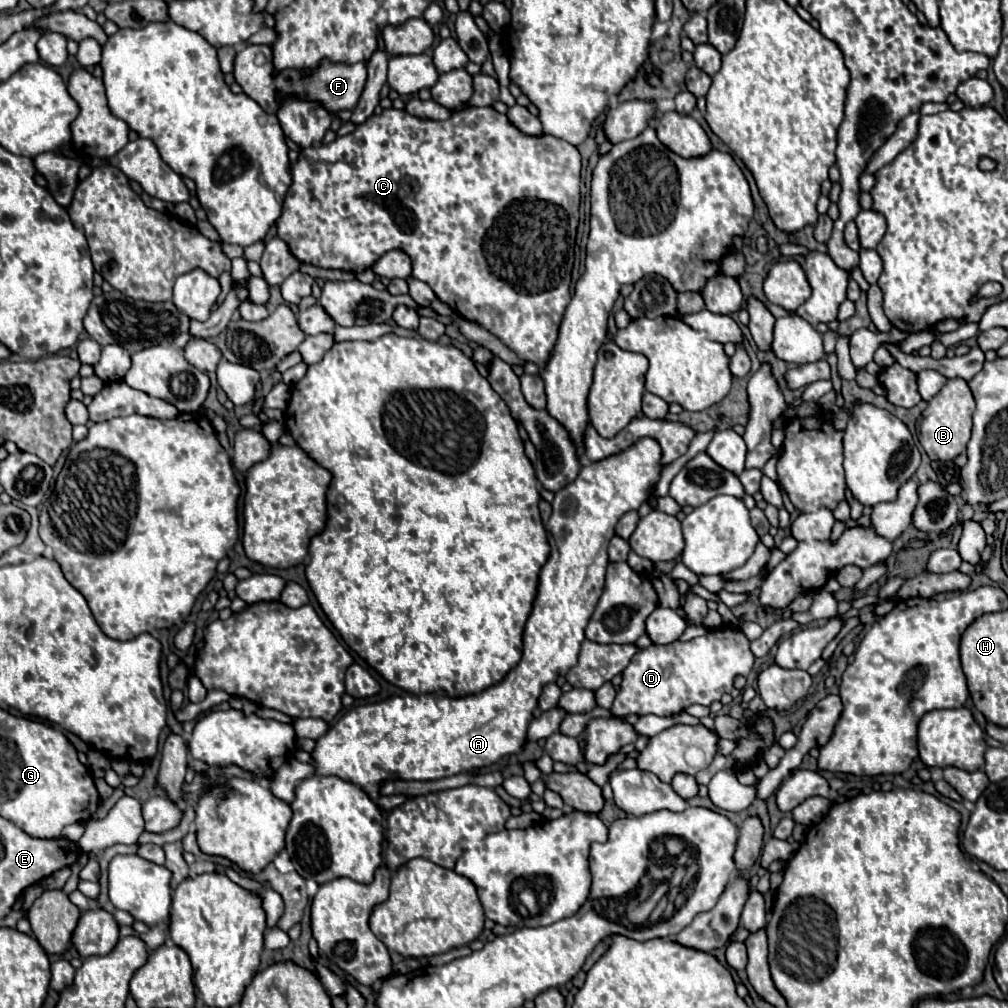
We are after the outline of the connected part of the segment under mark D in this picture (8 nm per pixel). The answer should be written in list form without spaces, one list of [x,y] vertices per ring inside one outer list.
[[[713,628],[705,636],[689,642],[671,642],[665,646],[649,646],[633,656],[633,662],[623,670],[621,690],[613,702],[611,712],[627,714],[657,714],[669,716],[685,710],[691,704],[709,706],[725,692],[733,690],[735,676],[747,676],[753,668],[753,652],[749,640],[739,628]]]

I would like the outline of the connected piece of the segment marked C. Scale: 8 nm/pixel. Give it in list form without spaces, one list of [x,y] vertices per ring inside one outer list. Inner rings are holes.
[[[387,108],[381,114],[373,114],[369,122],[357,126],[351,134],[337,138],[331,144],[311,146],[301,150],[301,156],[295,164],[291,164],[293,184],[283,204],[283,214],[277,220],[277,236],[283,238],[295,258],[299,262],[307,262],[319,268],[339,268],[345,272],[359,274],[365,268],[371,268],[377,258],[381,258],[389,250],[403,250],[413,264],[411,276],[427,282],[437,298],[445,302],[451,310],[463,316],[469,322],[479,324],[493,336],[497,336],[507,348],[511,348],[519,358],[529,360],[537,366],[545,366],[551,358],[553,346],[559,336],[559,324],[565,312],[565,306],[571,300],[571,270],[575,258],[575,236],[579,224],[579,202],[581,202],[581,156],[575,146],[569,142],[561,142],[559,138],[533,138],[521,134],[505,114],[489,108],[469,108],[455,112],[449,120],[423,120],[411,116],[405,110]]]

